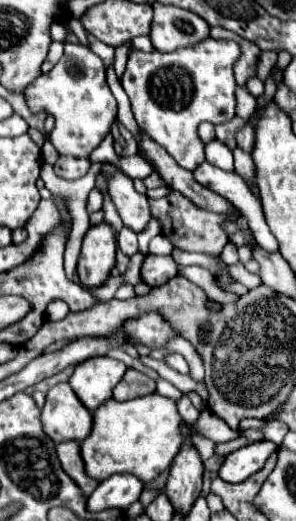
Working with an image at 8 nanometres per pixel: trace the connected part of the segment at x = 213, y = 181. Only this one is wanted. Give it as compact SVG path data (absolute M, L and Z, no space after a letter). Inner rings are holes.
M205 161L195 169L195 181L225 197L247 219L247 227L253 231L255 241L263 249L277 251L277 239L269 233L269 227L265 225L261 201L249 193L249 187L241 179L241 175L237 175L235 171L223 171Z

